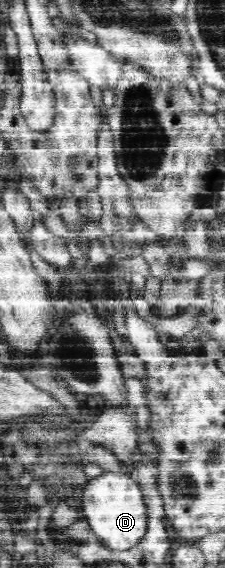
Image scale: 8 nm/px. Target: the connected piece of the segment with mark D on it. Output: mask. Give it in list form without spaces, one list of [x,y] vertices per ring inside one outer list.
[[[103,472],[89,480],[81,498],[84,517],[94,534],[106,547],[114,551],[127,551],[138,546],[146,537],[149,528],[149,510],[145,499],[145,490],[141,482],[131,474]]]

